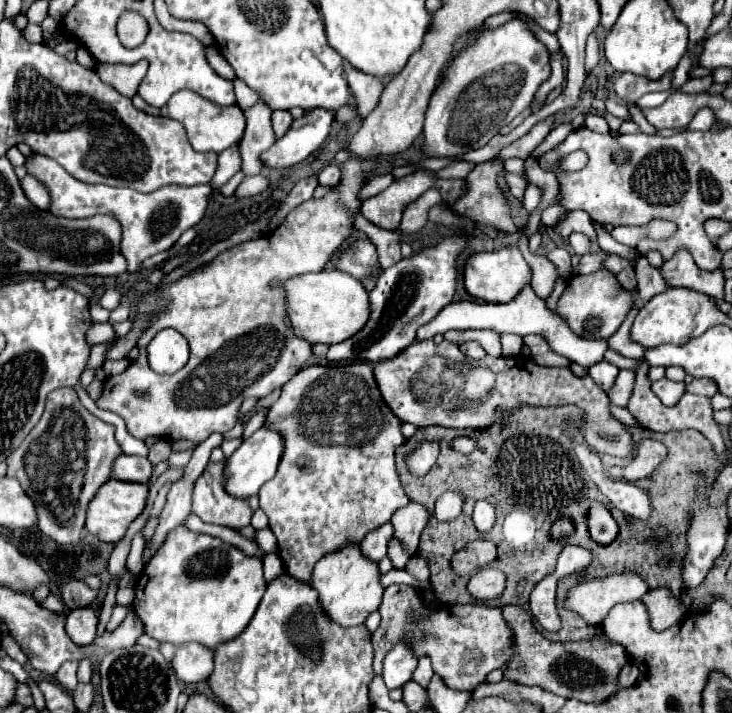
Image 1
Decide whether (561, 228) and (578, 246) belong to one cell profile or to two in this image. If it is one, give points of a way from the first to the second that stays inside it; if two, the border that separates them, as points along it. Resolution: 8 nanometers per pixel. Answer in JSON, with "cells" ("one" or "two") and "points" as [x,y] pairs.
{"cells":"two","points":[[568,238],[571,233],[583,233],[587,235],[587,237],[591,239],[591,247],[589,250],[589,254]]}

